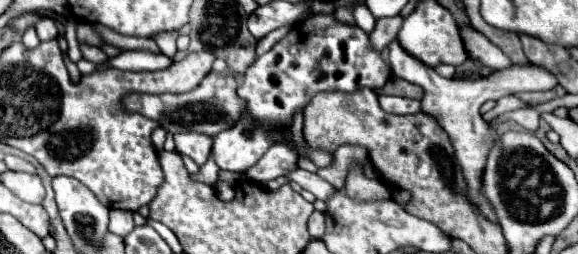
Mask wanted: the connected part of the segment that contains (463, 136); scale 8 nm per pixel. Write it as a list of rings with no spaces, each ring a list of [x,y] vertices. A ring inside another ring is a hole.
[[[394,41],[390,45],[390,67],[392,67],[396,77],[406,79],[410,83],[416,83],[424,89],[422,113],[430,113],[432,117],[438,119],[440,127],[446,129],[446,133],[450,135],[452,145],[454,145],[454,155],[456,155],[460,167],[464,171],[470,199],[474,201],[474,205],[480,207],[480,211],[490,221],[496,221],[494,211],[490,209],[490,205],[486,205],[486,199],[480,195],[480,179],[482,179],[488,149],[494,145],[498,135],[483,119],[480,108],[482,103],[486,103],[488,99],[500,99],[500,97],[506,97],[506,95],[516,95],[520,91],[548,91],[548,89],[554,89],[558,85],[558,81],[554,81],[554,73],[546,73],[546,69],[538,69],[538,65],[510,65],[510,69],[500,69],[500,71],[494,71],[492,75],[478,77],[478,79],[462,79],[462,81],[444,79],[432,67],[426,67],[424,63],[410,57],[398,45],[398,41]]]

